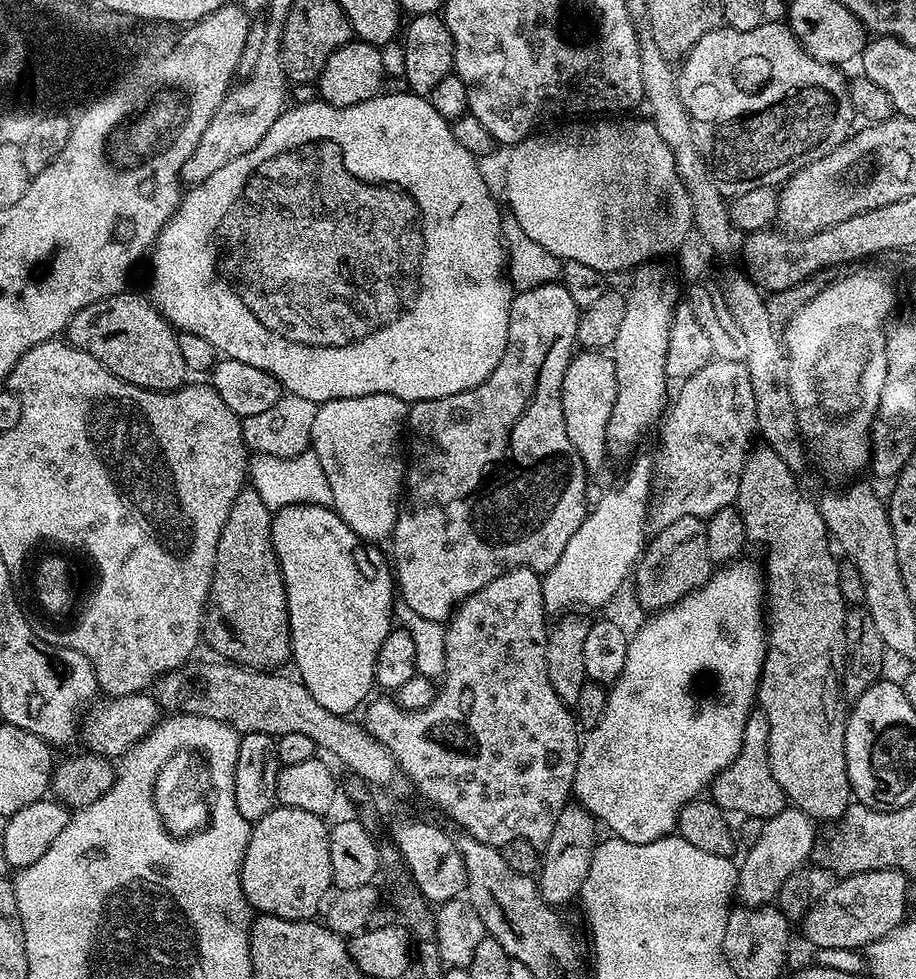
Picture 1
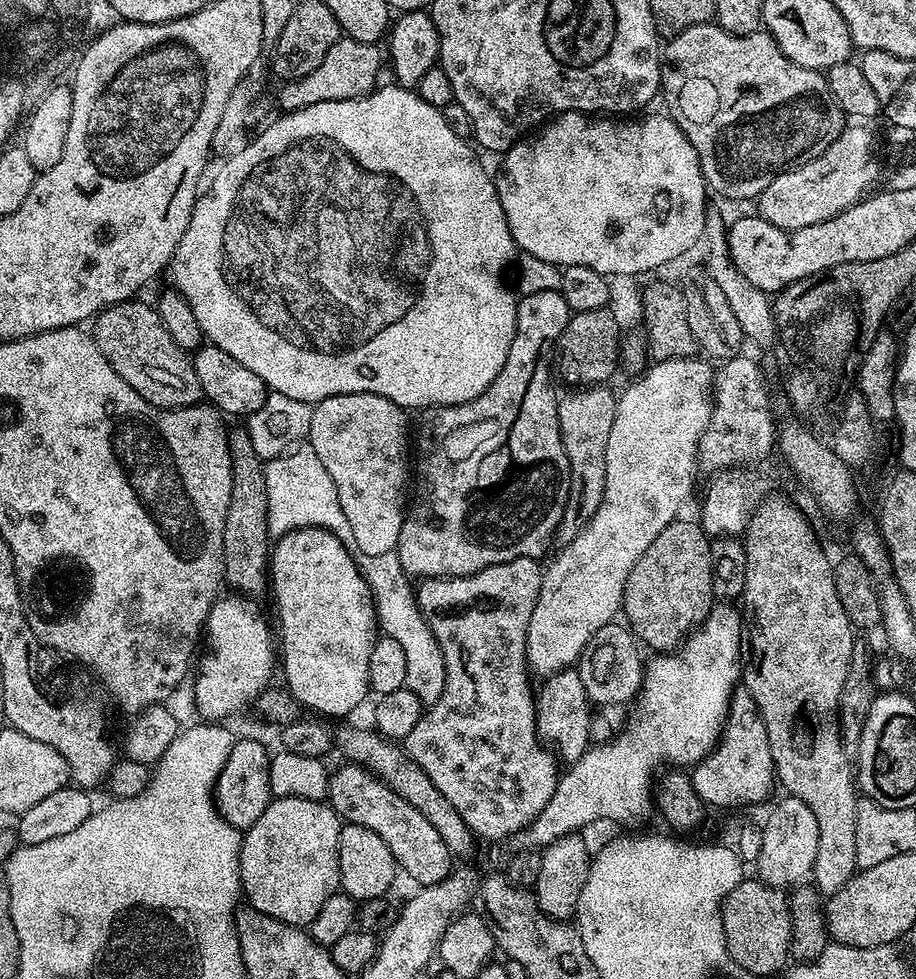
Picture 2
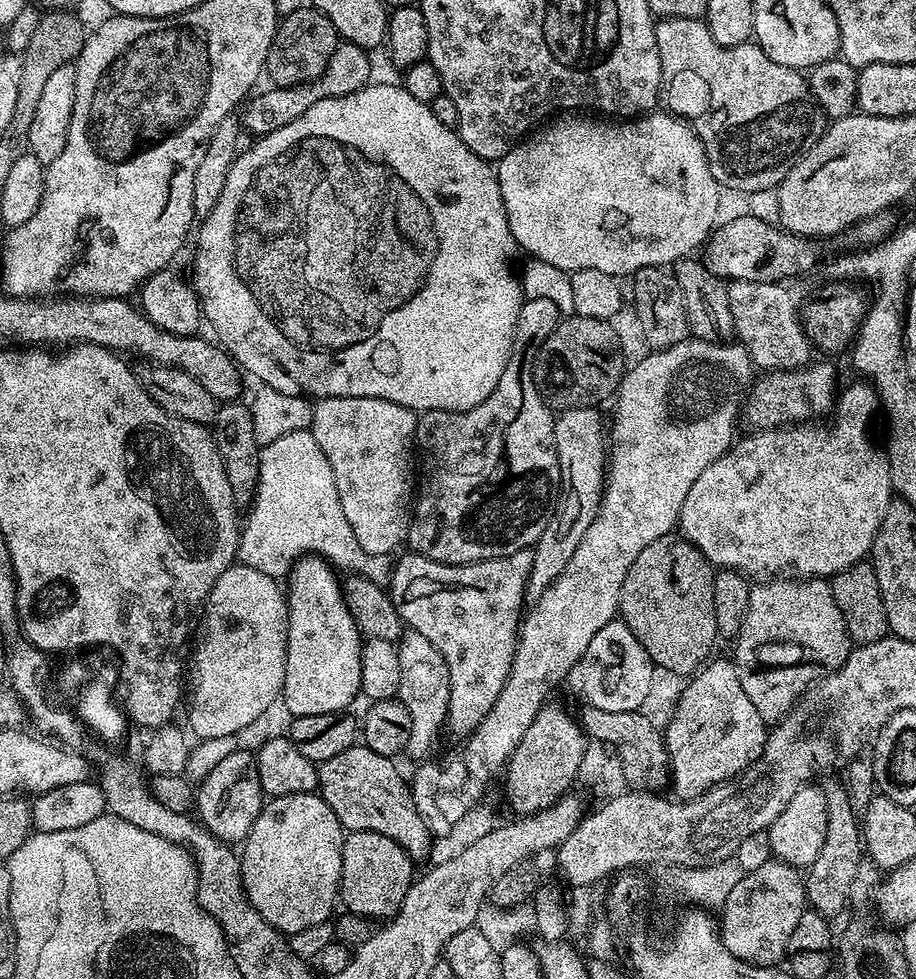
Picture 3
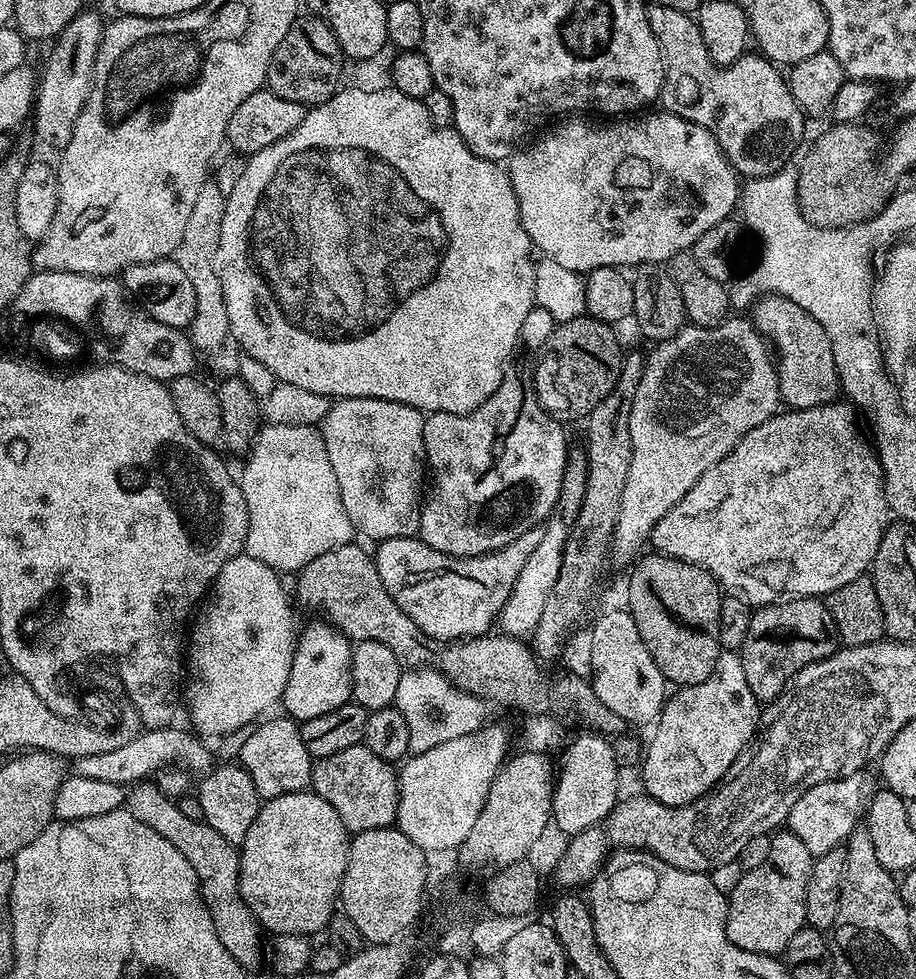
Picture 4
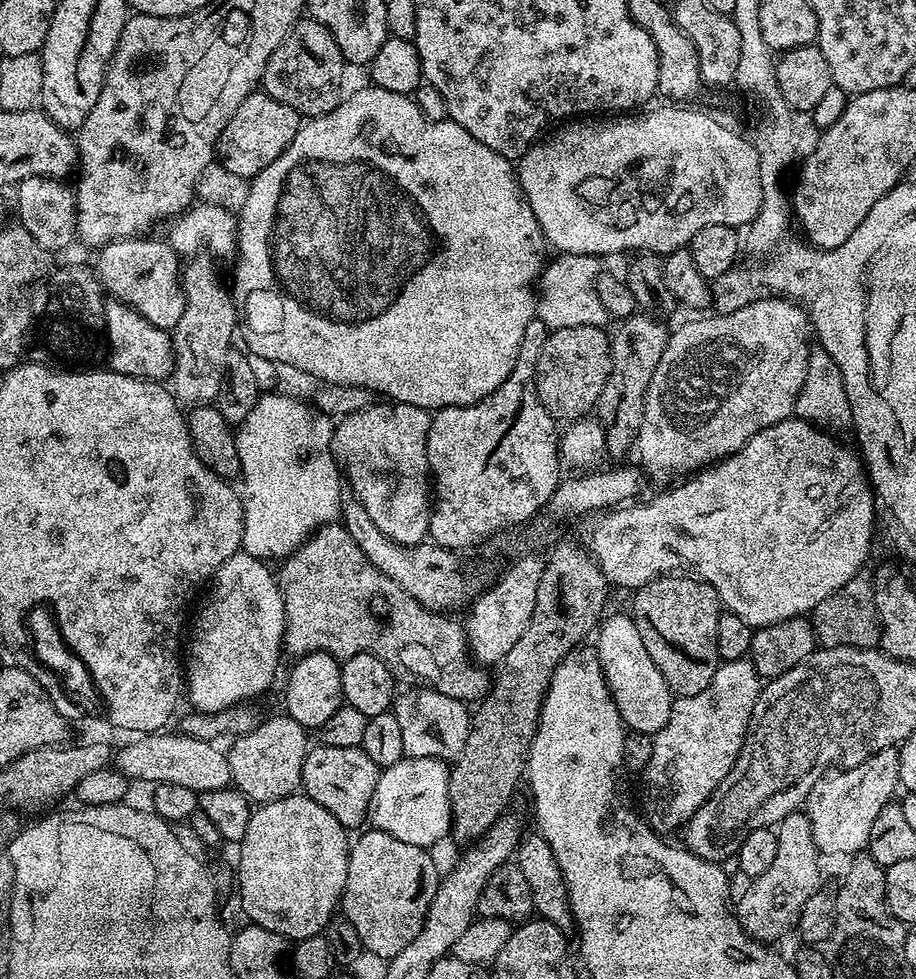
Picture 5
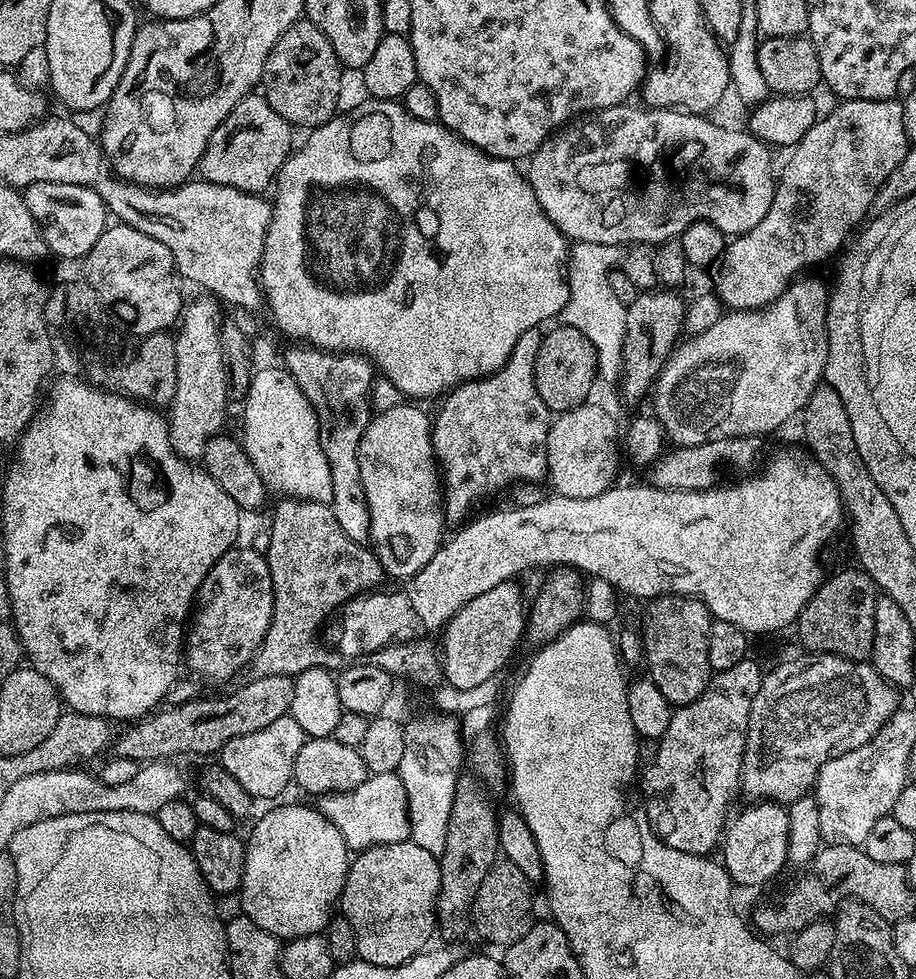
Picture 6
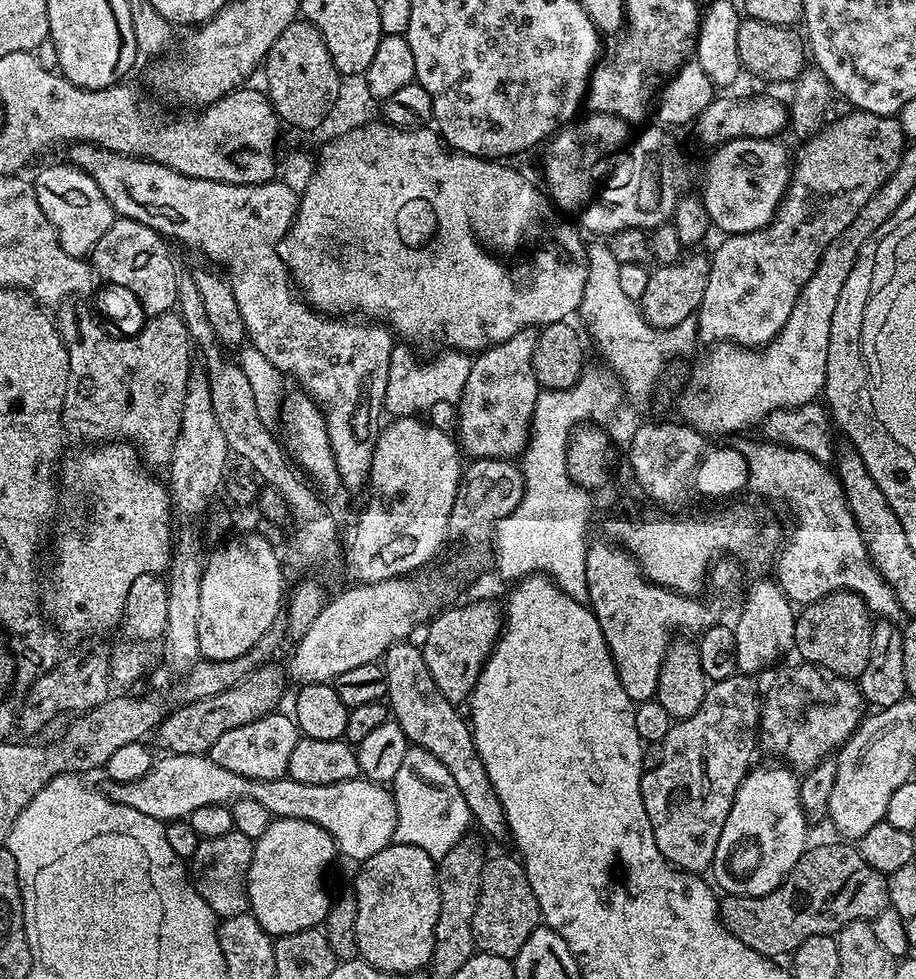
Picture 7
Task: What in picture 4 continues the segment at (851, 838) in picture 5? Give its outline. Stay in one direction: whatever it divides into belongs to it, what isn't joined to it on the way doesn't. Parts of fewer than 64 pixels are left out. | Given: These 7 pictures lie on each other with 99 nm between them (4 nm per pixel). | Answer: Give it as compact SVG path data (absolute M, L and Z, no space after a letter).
M863 770L843 780L814 785L794 803L786 821L787 831L793 832L814 858L841 847L855 830L856 825L861 823L866 805L874 791L872 780L867 774L868 772Z

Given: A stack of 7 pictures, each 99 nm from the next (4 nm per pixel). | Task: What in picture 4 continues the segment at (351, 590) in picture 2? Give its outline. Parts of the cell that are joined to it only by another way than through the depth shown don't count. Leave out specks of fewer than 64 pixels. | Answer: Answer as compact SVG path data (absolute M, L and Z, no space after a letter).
M319 623L299 633L290 678L286 682L282 708L297 722L318 718L318 714L330 714L330 710L338 710L338 706L352 700L353 645L336 628Z

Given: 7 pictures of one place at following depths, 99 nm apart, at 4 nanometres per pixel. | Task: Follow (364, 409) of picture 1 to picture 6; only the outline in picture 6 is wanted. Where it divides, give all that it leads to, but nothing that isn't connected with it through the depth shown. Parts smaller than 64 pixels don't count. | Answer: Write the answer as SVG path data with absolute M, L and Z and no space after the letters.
M397 402L390 410L377 412L368 423L366 434L358 450L358 462L362 474L362 488L370 510L368 531L370 544L389 577L397 576L403 582L434 558L445 539L444 515L445 493L442 491L442 472L438 467L436 451L432 445L432 420L412 402Z

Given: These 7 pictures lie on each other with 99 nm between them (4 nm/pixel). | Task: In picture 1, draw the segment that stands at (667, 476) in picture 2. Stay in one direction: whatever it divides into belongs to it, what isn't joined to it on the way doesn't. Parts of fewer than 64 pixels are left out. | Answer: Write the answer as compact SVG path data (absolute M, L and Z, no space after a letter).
M637 455L631 461L628 473L624 476L621 484L613 486L609 492L600 496L600 501L591 505L590 511L585 516L582 526L574 530L574 538L566 542L566 550L562 550L562 558L554 562L554 566L546 573L543 573L545 613L564 614L569 610L588 610L584 608L600 608L608 604L616 596L616 591L624 584L624 579L629 579L630 573L635 569L636 562L641 552L646 547L646 535L644 536L644 524L650 520L650 501L654 496L654 464L651 459Z

